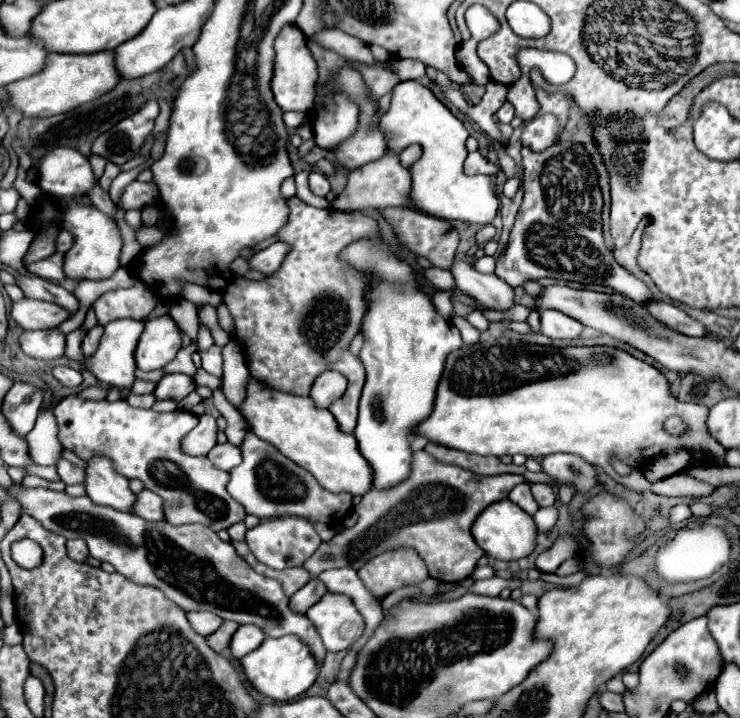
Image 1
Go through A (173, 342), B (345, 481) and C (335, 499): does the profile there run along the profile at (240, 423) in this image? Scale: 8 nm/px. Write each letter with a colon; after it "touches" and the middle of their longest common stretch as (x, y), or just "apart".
A: apart
B: touches (244, 417)
C: touches (243, 437)

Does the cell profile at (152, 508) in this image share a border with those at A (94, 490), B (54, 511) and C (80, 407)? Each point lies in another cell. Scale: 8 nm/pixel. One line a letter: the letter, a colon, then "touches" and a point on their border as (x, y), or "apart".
A: touches (135, 503)
B: touches (145, 519)
C: touches (160, 499)

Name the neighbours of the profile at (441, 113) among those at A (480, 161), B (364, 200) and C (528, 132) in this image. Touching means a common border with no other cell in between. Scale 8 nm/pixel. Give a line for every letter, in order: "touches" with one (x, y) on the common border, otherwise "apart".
A: touches (473, 174)
B: touches (410, 189)
C: apart

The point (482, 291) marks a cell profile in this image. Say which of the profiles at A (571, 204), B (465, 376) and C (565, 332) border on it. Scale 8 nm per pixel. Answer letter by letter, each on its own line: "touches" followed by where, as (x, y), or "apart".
A: touches (503, 280)
B: apart
C: apart

